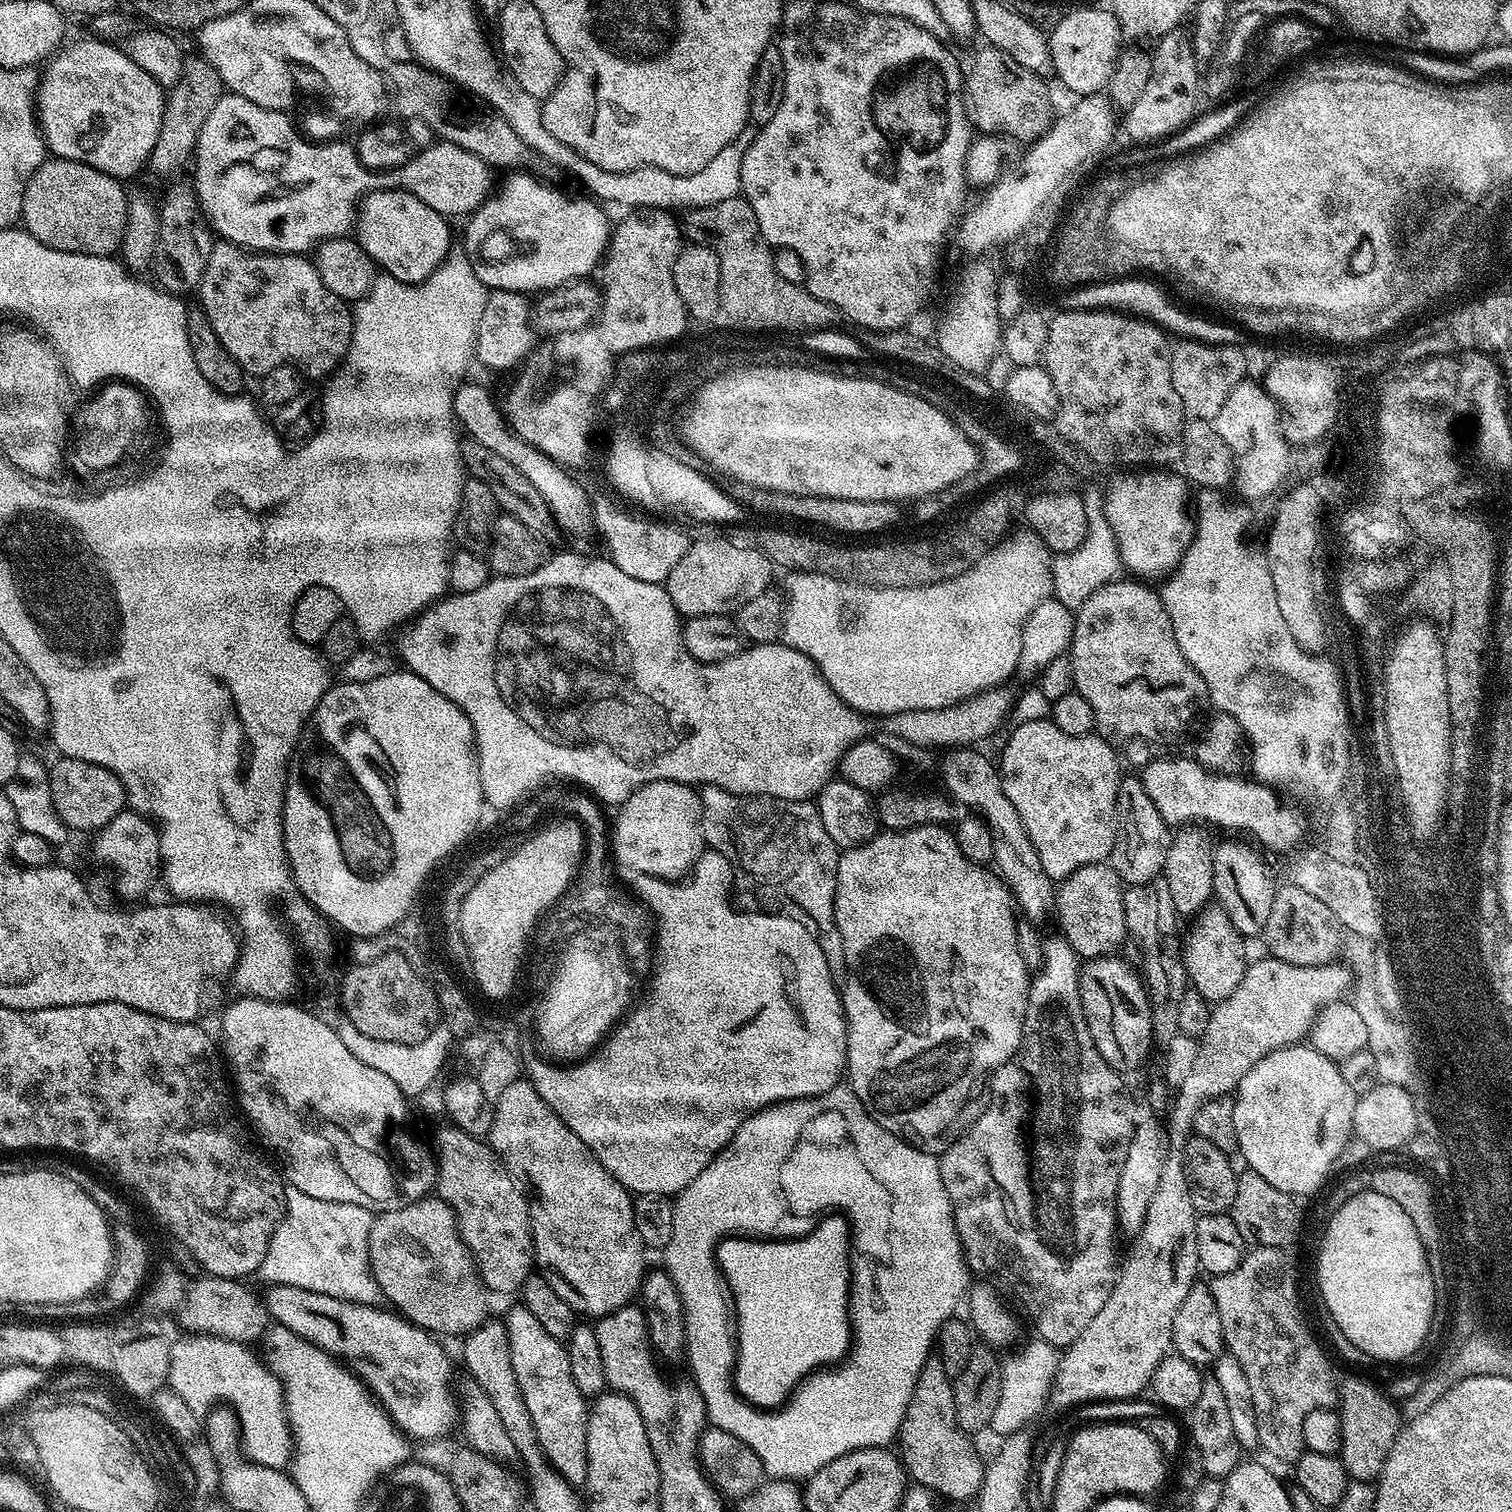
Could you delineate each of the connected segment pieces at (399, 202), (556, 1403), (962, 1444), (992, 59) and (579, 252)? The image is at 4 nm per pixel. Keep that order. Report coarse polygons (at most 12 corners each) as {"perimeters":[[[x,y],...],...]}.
{"perimeters":[[[399,186],[369,191],[354,239],[403,284],[450,255],[449,221]],[[523,1306],[503,1317],[536,1441],[586,1478],[589,1405],[568,1349]],[[929,1355],[898,1433],[907,1475],[971,1501],[986,1464],[954,1414],[953,1377]],[[984,46],[962,91],[977,133],[1034,141],[1047,83]],[[516,170],[467,217],[491,290],[539,293],[605,259],[595,199]]]}

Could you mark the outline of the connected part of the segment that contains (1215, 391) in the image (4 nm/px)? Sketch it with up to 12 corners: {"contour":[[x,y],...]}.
{"contour":[[1181,339],[1170,378],[1185,417],[1215,421],[1249,375],[1245,349]]}

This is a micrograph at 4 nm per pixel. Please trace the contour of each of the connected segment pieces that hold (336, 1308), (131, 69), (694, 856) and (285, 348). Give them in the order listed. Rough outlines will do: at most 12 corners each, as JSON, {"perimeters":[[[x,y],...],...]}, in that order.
{"perimeters":[[[274,1284],[279,1327],[339,1358],[416,1440],[458,1424],[431,1332]],[[104,38],[34,93],[47,151],[117,178],[147,165],[157,80]],[[643,784],[610,828],[629,873],[679,881],[705,851],[700,794]],[[213,243],[198,306],[249,377],[335,373],[349,305],[300,254]]]}

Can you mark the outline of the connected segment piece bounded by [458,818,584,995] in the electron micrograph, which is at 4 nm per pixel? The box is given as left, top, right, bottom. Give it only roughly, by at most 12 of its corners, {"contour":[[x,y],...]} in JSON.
{"contour":[[567,818],[466,894],[477,986],[510,985],[532,917],[584,859]]}

